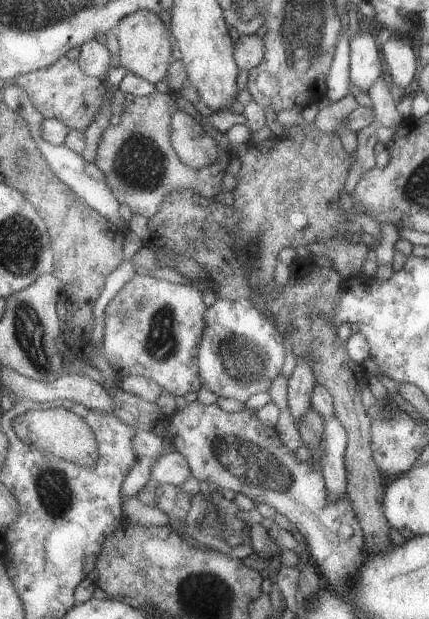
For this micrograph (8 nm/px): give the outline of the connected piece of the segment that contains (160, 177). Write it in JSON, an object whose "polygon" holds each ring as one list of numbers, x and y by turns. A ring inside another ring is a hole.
{"polygon":[[156,91,147,96,130,96,129,103,131,112,130,125,126,125,126,123,120,123,120,125,117,124,115,126,108,125,98,143,97,155,94,160,98,164,98,167,106,172,106,177,110,182,112,191,121,203,126,203,133,214,142,214,147,218,151,218,158,213,162,202,168,195,176,190,192,188,200,195,209,198,214,198,223,192,223,179,228,173,228,165,236,157,235,151,231,146,231,139,227,133,222,133,222,131,218,131,216,127,213,127,214,131,212,133,216,133,216,141,218,141,219,145,219,159,216,163,208,167,196,169,182,161,171,138,171,121,173,115,183,108,186,111,191,110,191,104,185,103,179,92,168,91,161,93]]}

